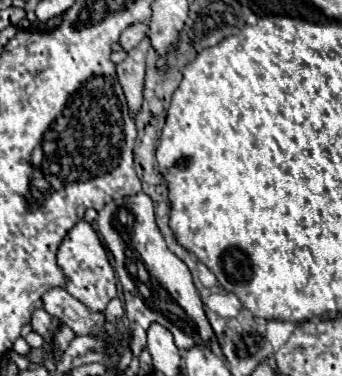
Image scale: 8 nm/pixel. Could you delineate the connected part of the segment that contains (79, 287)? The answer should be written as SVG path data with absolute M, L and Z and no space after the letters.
M80 219L64 237L64 241L60 243L60 249L56 253L56 263L60 265L64 277L66 277L66 285L64 289L76 297L78 301L82 301L84 305L88 305L88 309L102 313L106 309L106 305L118 297L118 287L116 287L116 275L110 267L106 249L102 247L98 233L94 231L94 227L90 223L86 223L84 219Z

